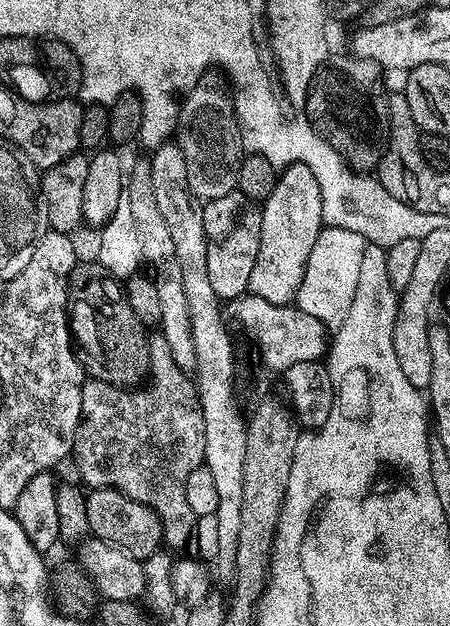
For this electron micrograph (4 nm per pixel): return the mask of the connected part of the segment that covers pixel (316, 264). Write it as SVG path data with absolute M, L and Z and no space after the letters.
M324 226L316 243L313 243L312 254L309 255L309 262L306 264L306 277L302 279L295 300L296 306L299 308L302 305L303 297L323 297L323 305L331 305L331 309L323 309L323 313L315 313L313 317L321 319L324 325L333 329L343 325L356 294L365 245L364 237L355 231Z

